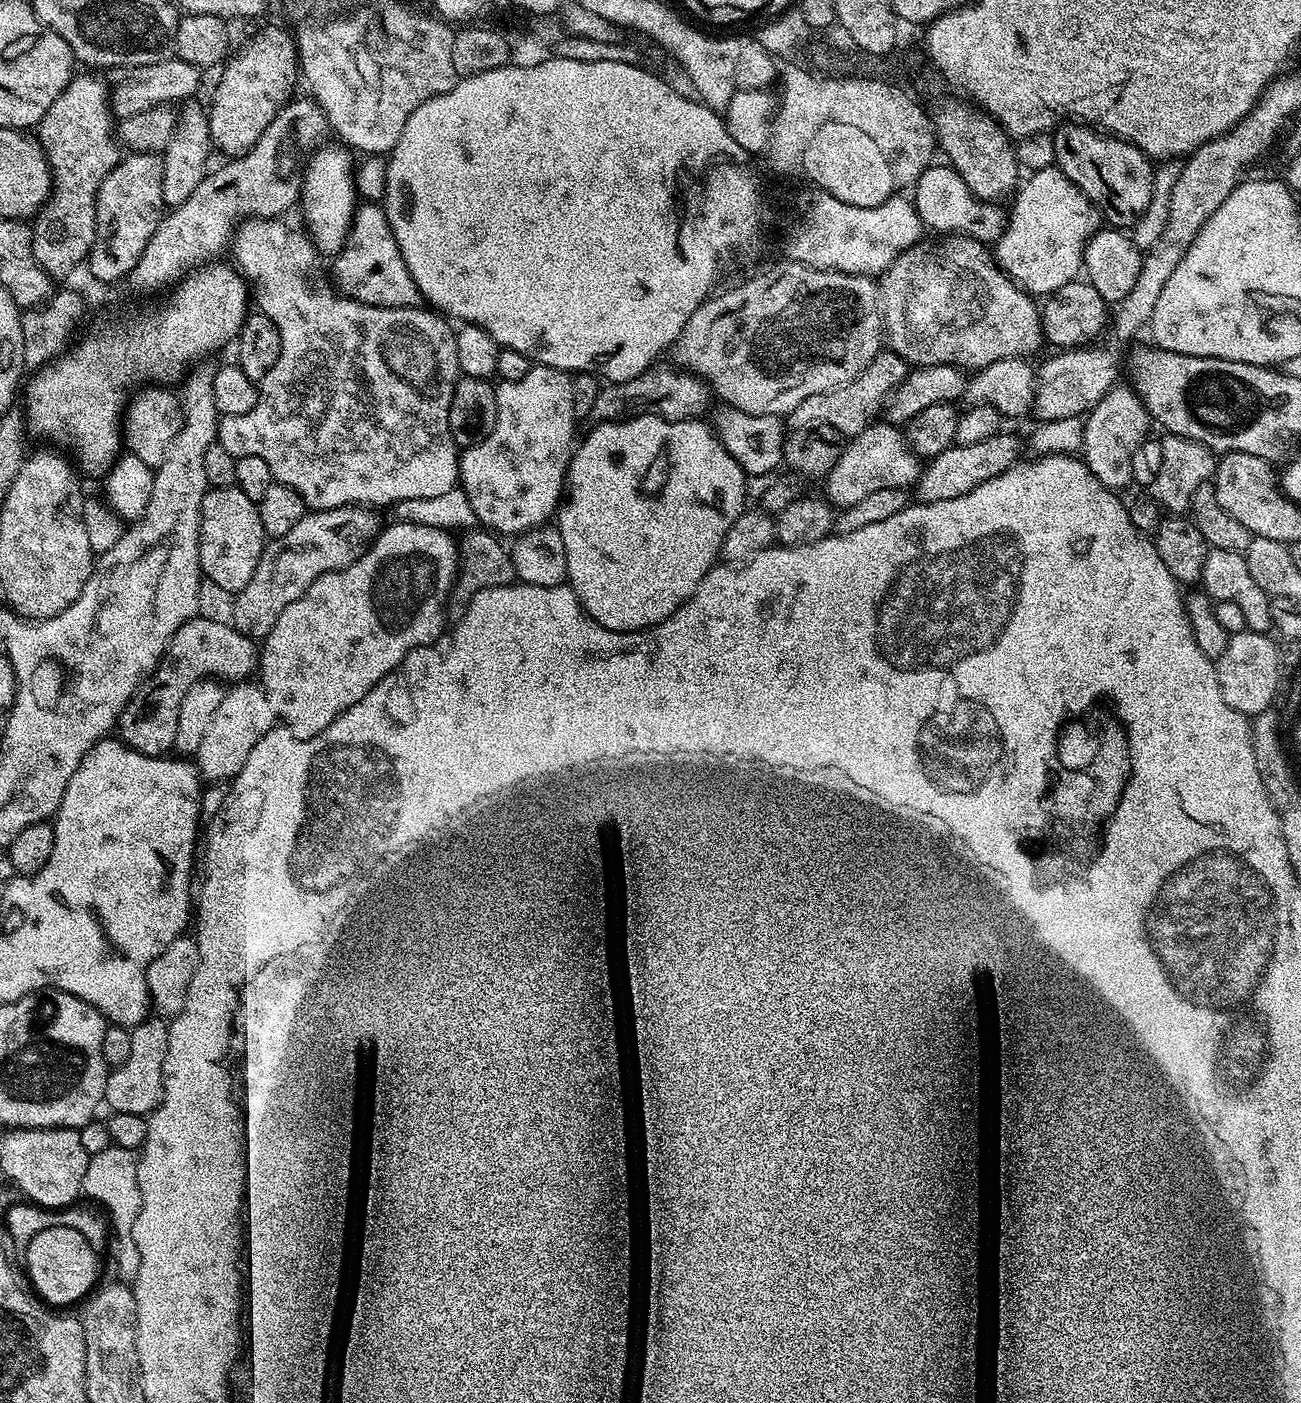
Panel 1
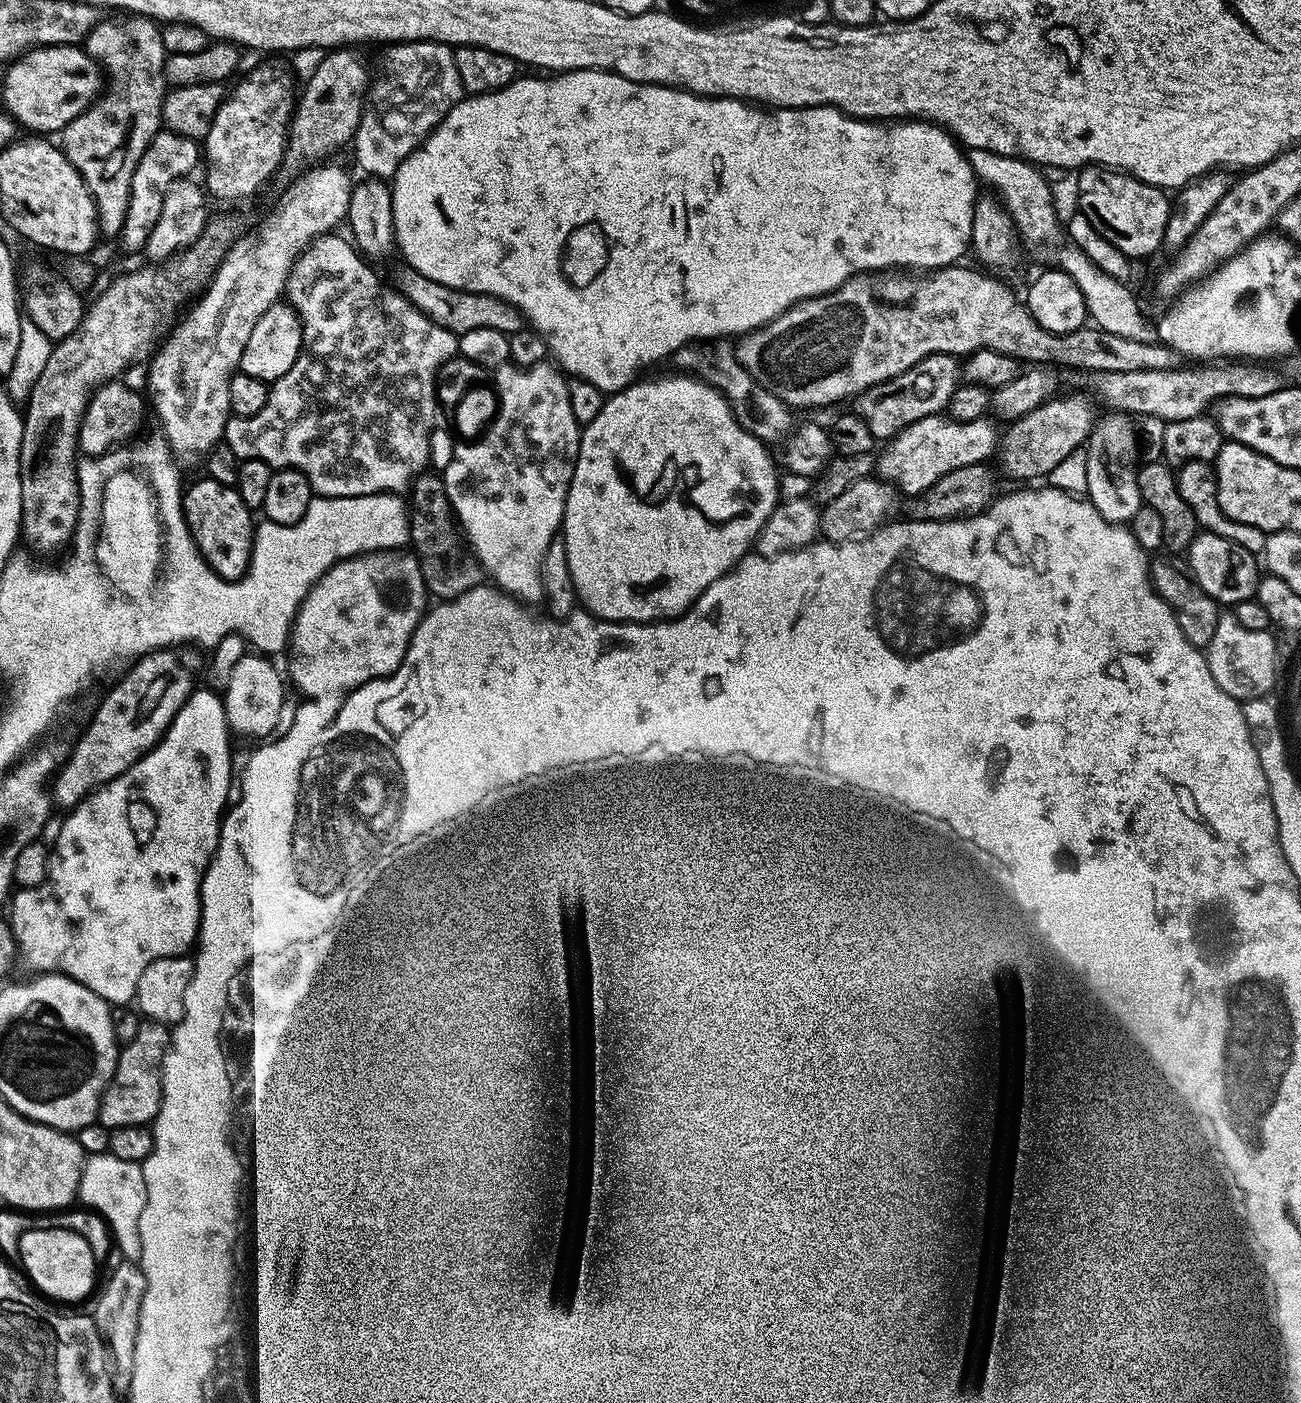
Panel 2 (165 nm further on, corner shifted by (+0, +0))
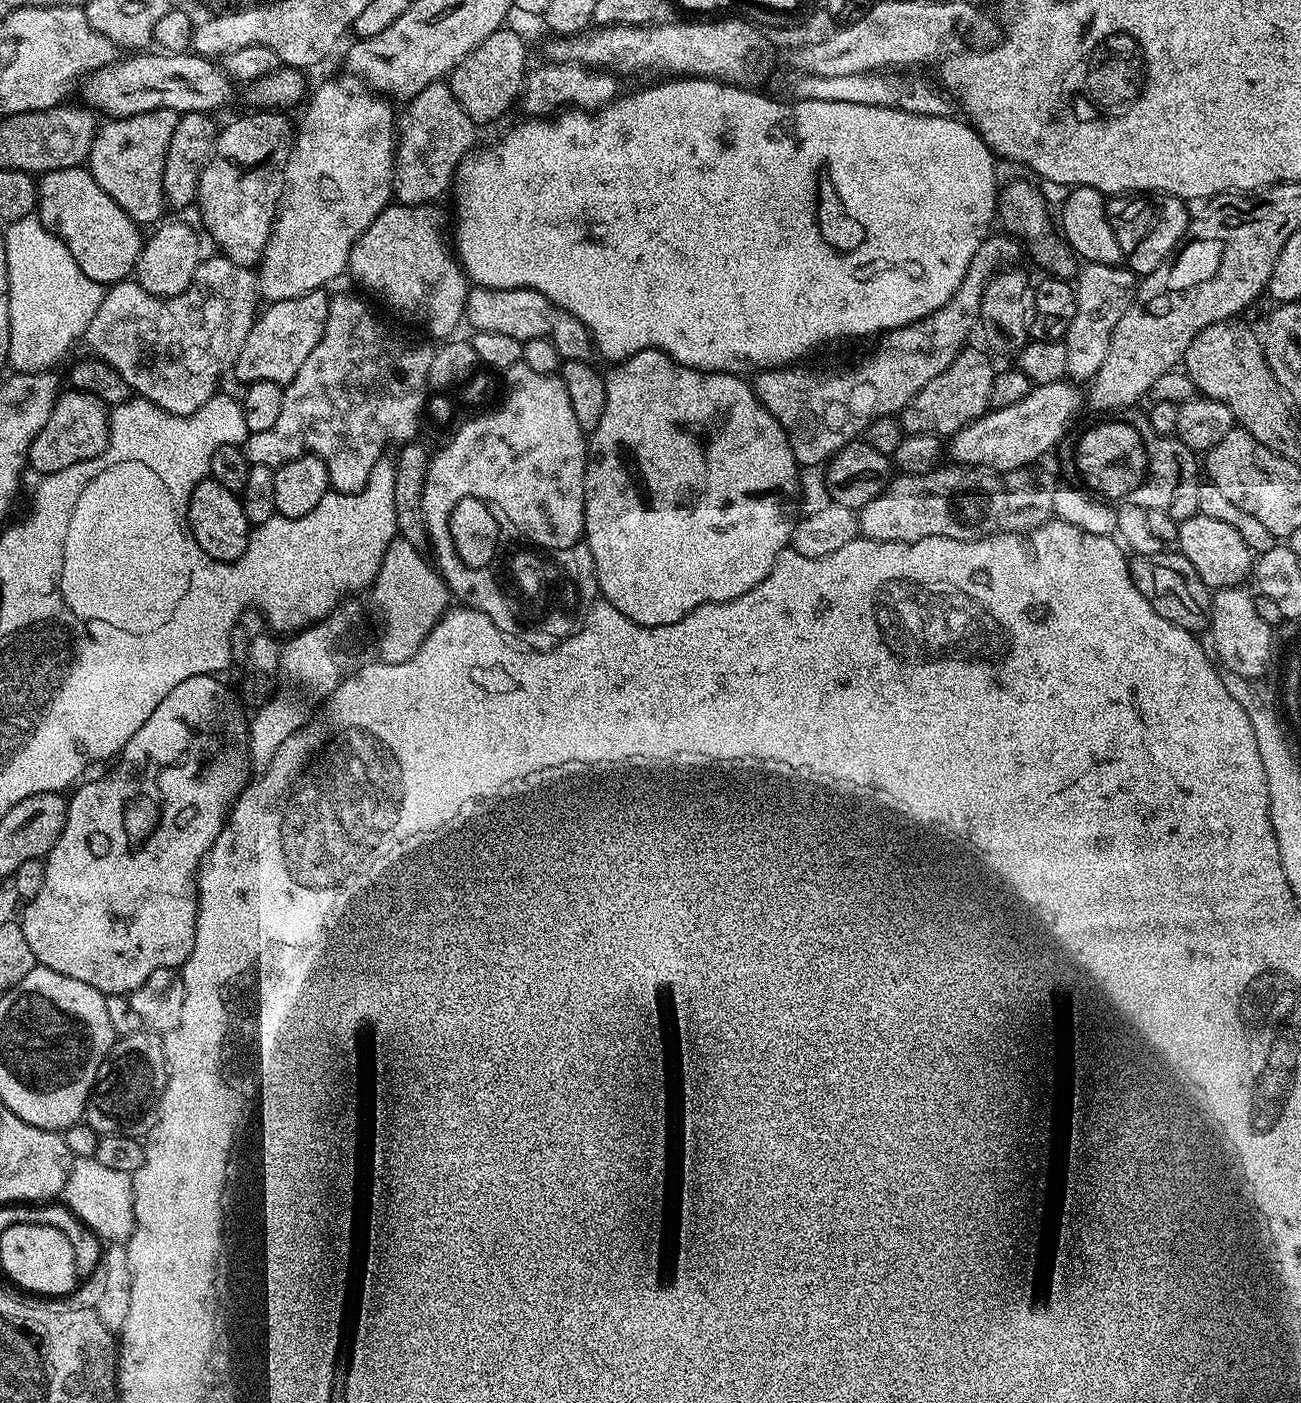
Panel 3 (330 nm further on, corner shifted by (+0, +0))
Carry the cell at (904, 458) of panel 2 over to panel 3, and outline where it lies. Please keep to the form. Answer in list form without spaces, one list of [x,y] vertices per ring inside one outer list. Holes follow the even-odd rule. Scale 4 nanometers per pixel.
[[[1067,379],[1035,385],[1026,394],[1026,398],[1014,402],[1014,406],[992,408],[974,422],[953,432],[946,444],[947,455],[949,452],[953,456],[951,459],[957,464],[990,468],[997,474],[1007,474],[1019,468],[1035,465],[1039,456],[1046,455],[1063,438],[1064,431],[1067,430],[1068,423],[1075,418],[1080,404],[1082,408],[1082,392],[1076,388],[1079,387]]]

